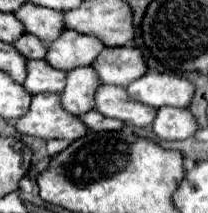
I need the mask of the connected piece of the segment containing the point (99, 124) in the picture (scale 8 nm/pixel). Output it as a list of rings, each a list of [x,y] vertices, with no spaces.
[[[89,111],[85,115],[81,115],[81,121],[91,129],[91,131],[115,131],[115,129],[123,129],[125,125],[117,119],[107,119],[105,115],[99,115],[97,111]]]

